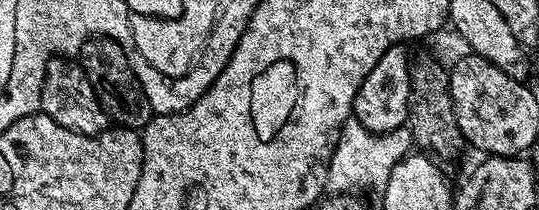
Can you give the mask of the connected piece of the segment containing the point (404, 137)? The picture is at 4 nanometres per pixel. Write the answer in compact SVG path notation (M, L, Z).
M350 118L343 126L339 142L333 151L327 174L327 188L330 193L348 192L365 194L368 188L384 189L393 167L410 155L414 147L413 135L407 126L390 132L372 132L367 130L356 118Z

